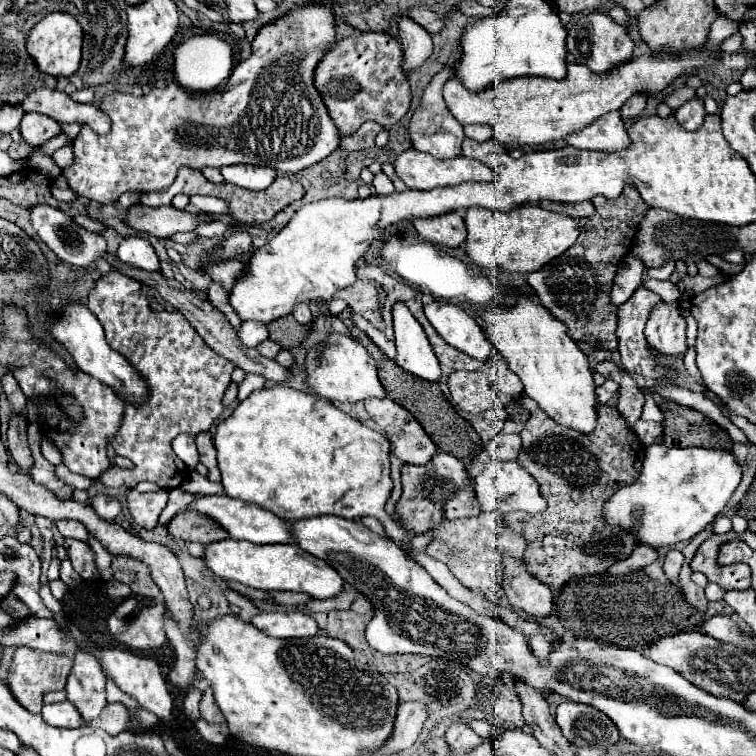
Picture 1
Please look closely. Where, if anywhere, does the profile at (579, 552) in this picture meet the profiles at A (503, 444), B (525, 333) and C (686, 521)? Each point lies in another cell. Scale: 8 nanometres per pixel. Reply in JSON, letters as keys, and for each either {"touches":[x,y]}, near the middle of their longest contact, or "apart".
{"A":{"touches":[521,446]},"B":{"touches":[560,422]},"C":{"touches":[614,494]}}

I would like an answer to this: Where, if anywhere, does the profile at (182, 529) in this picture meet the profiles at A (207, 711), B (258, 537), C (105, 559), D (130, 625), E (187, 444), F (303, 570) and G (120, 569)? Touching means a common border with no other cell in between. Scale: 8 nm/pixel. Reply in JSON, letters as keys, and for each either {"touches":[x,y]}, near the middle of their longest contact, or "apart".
{"A":"apart","B":{"touches":[213,520]},"C":"apart","D":"apart","E":"apart","F":{"touches":[217,540]},"G":"apart"}

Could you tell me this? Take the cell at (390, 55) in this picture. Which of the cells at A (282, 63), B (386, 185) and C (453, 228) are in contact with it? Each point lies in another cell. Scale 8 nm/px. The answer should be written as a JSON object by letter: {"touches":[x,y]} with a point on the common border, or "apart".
{"A":{"touches":[321,95]},"B":"apart","C":"apart"}

